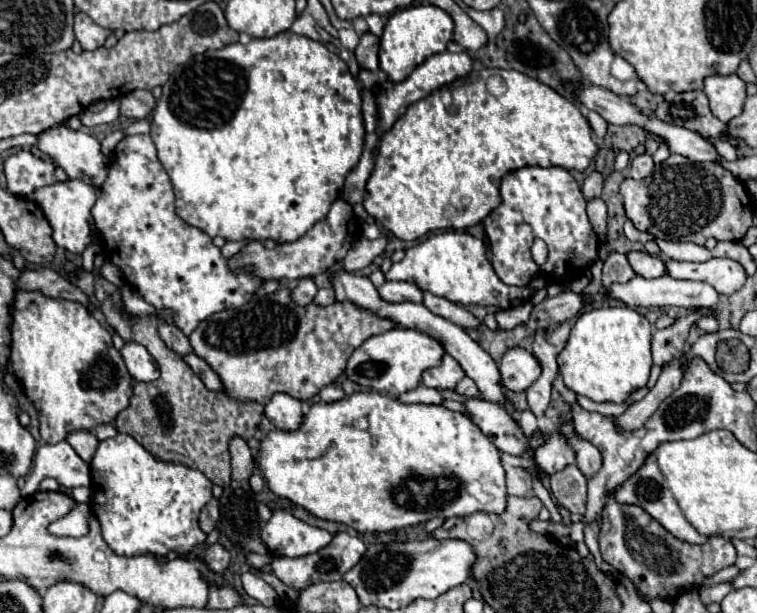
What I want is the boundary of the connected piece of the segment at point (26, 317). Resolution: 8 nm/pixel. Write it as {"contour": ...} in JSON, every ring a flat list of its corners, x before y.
{"contour":[[17,289,15,291,15,303,13,303,13,327,11,327,11,369,13,373,17,375,19,383,23,385,23,391,25,391,25,397,33,401,35,409,39,411,39,429,41,429,41,437,47,441,47,443,57,443,57,441,63,441,67,433,71,431,77,431,77,429,89,429,93,431,97,425,101,423,111,423,115,421,115,417,129,405,129,397,131,397,131,387,133,387,133,379,125,367,125,361,121,357,121,353,113,347,113,341,111,341,111,333,107,329,103,329,99,325,99,321,85,309,81,307,79,303,75,301,65,301,65,299,53,299,53,297,45,297,41,291,21,291]]}

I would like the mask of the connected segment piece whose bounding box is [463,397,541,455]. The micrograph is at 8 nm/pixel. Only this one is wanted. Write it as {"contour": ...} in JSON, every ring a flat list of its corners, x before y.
{"contour":[[467,399,465,403,467,417,481,429,481,433,503,453,509,455,523,455,527,447,537,447,541,439,535,435,525,439,519,423,499,405,489,403,485,399]]}

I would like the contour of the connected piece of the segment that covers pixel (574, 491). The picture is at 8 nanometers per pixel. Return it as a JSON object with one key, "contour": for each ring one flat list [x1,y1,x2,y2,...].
{"contour":[[569,465,559,473,549,477,551,493,571,513,585,515,587,509,587,479,577,469,577,465]]}

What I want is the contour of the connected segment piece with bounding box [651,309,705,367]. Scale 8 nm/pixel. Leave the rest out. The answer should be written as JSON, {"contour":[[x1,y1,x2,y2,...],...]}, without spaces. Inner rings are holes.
{"contour":[[697,309,691,311,687,317,677,319,671,327,657,329,651,339,651,349,653,349,653,363,659,367,665,367,667,363,675,361,681,357,687,341,687,333,691,327,693,319,699,319,705,313,699,313]]}

